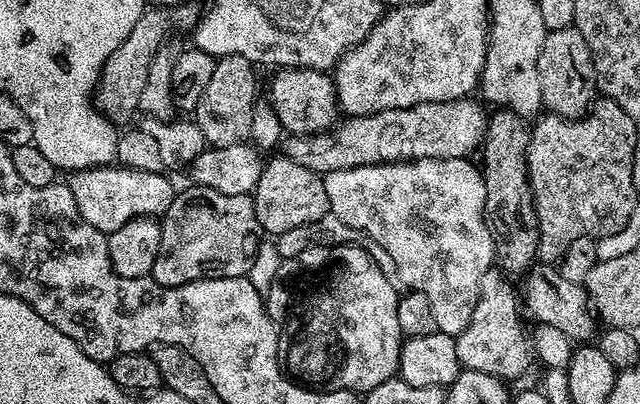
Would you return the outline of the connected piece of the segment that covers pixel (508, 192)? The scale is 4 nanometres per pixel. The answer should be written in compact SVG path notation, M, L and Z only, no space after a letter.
M494 108L488 114L489 127L485 132L483 148L479 156L485 160L483 164L483 176L485 179L485 222L493 236L493 251L495 261L506 274L524 275L533 268L538 260L537 248L539 247L539 223L537 212L533 202L533 192L529 182L529 172L525 162L525 152L529 150L530 126L526 118L515 115L509 109Z

